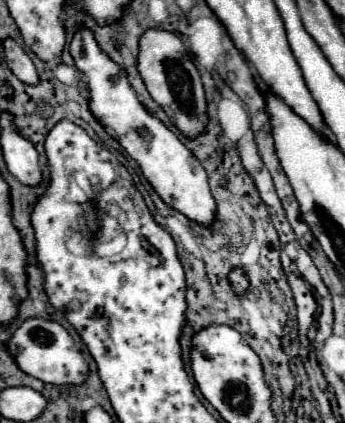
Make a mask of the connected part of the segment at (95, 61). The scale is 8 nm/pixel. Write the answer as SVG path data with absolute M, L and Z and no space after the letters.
M79 29L69 49L75 59L75 65L89 79L89 107L97 121L139 163L147 181L169 207L183 213L189 221L195 221L201 227L211 227L215 221L217 205L207 183L207 173L203 165L197 161L197 157L177 139L173 131L169 131L159 119L147 113L147 109L139 103L135 91L131 89L127 73L99 49L91 31Z

